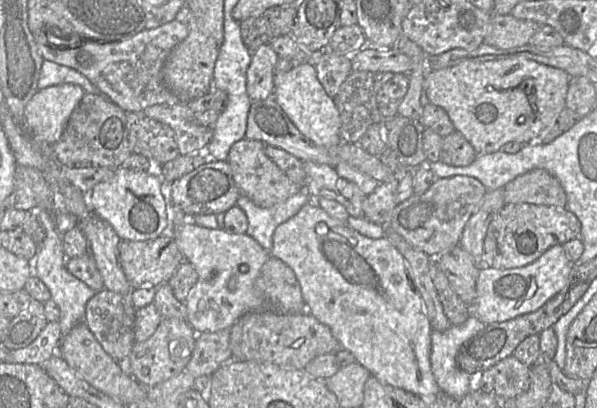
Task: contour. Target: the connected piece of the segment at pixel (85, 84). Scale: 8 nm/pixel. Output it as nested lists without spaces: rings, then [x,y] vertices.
[[[44,60],[38,80],[38,90],[66,83],[79,85],[85,94],[102,94],[86,76],[77,70]]]

